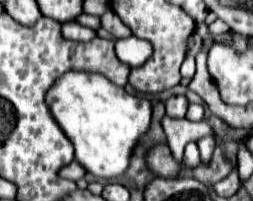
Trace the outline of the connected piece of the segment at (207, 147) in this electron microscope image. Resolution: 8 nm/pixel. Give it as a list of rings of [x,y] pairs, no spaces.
[[[204,136],[204,138],[200,138],[200,140],[198,140],[198,148],[200,148],[202,164],[208,164],[208,162],[210,162],[212,152],[214,152],[214,146],[216,146],[214,136]]]

